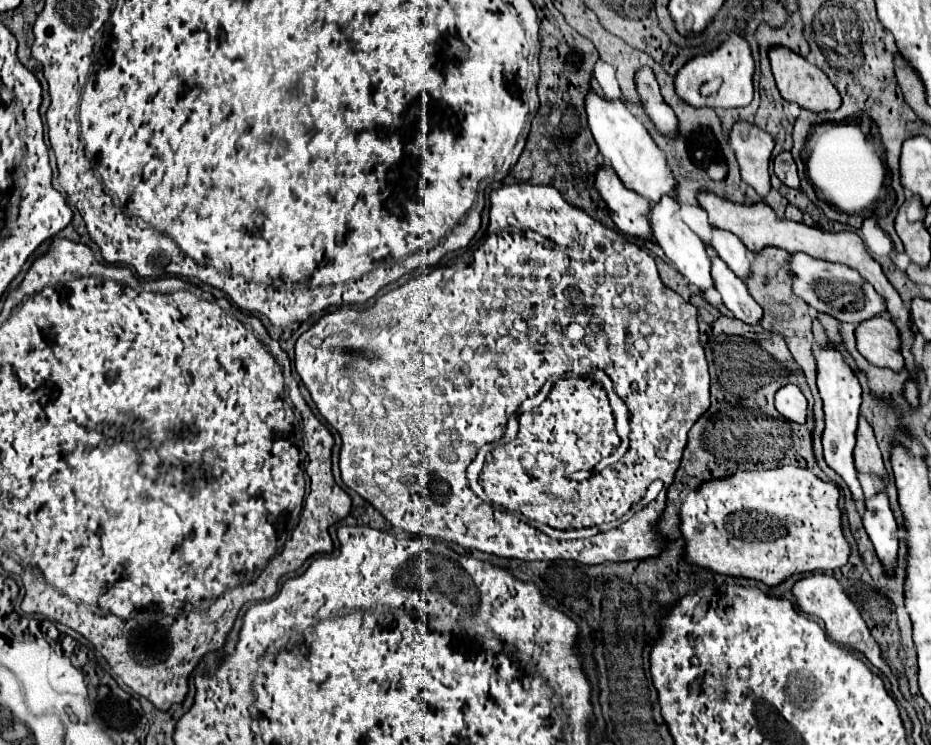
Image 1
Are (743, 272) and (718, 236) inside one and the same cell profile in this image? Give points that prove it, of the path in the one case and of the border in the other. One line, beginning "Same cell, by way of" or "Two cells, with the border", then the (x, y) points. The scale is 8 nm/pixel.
Same cell, by way of (727, 255)

